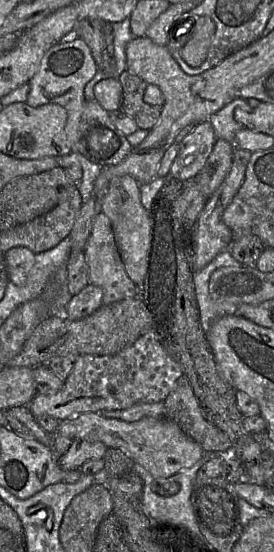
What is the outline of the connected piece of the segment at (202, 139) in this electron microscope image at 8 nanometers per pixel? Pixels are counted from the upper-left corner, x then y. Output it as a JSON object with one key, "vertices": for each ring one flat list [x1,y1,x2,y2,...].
{"vertices":[[209,120,195,125,194,129,181,140,169,176,181,181,195,177,205,165,216,140]]}

